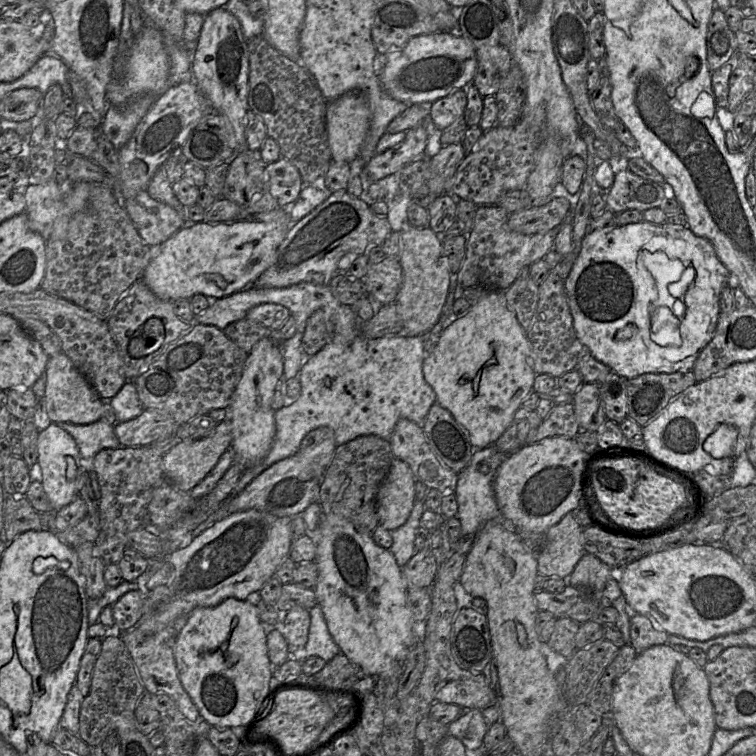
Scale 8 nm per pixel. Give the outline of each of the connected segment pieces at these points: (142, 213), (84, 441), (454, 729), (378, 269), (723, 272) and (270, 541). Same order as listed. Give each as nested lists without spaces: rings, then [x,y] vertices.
[[[146,191],[125,200],[124,209],[141,238],[150,247],[161,245],[186,223],[179,212],[152,199]]]
[[[98,420],[92,424],[75,425],[71,423],[57,423],[75,440],[80,457],[86,463],[103,449],[117,449],[121,444],[114,432],[114,426],[105,420]]]
[[[464,708],[464,713],[447,727],[449,734],[459,739],[465,748],[478,750],[484,746],[484,737],[490,725],[481,710]]]
[[[385,257],[381,262],[369,264],[363,283],[382,306],[395,303],[400,290],[403,271],[397,257]]]
[[[642,220],[638,223],[612,225],[604,228],[589,229],[583,238],[579,255],[566,278],[565,292],[568,299],[573,326],[576,335],[585,349],[601,363],[608,366],[618,375],[632,379],[646,373],[675,373],[692,371],[694,363],[702,350],[712,340],[720,315],[719,298],[721,289],[732,282],[730,272],[718,259],[712,244],[695,235],[688,226],[676,226],[668,223],[653,224]]]
[[[254,509],[226,515],[189,545],[169,555],[172,573],[165,584],[145,595],[135,627],[143,635],[152,635],[195,608],[214,607],[227,598],[246,600],[275,576],[282,562],[289,557],[293,542],[291,518],[276,517]]]

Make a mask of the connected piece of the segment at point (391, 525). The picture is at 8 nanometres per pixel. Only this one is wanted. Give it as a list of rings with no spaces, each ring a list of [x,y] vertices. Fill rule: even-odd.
[[[394,457],[376,495],[379,526],[392,532],[406,523],[415,504],[415,484],[410,467]]]

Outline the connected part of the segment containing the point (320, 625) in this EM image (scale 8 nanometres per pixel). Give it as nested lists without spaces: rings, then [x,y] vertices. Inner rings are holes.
[[[319,605],[309,609],[310,626],[306,645],[299,655],[299,660],[317,656],[326,662],[332,660],[341,651],[333,640],[325,621],[323,611]]]

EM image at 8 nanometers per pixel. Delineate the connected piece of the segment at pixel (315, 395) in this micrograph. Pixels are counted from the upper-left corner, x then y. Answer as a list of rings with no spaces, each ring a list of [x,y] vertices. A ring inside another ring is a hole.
[[[301,282],[284,288],[248,287],[227,297],[211,301],[208,309],[195,316],[194,323],[214,326],[223,331],[229,324],[245,319],[250,309],[264,303],[279,304],[286,307],[290,316],[295,319],[296,332],[282,345],[283,380],[298,378],[301,385],[301,394],[292,405],[284,406],[274,412],[276,432],[269,452],[261,462],[245,470],[229,498],[240,494],[256,477],[276,462],[296,454],[303,438],[316,428],[328,427],[332,429],[335,443],[340,446],[364,435],[376,435],[390,441],[395,425],[401,418],[407,418],[423,427],[431,406],[436,402],[436,393],[426,382],[422,369],[426,357],[423,344],[428,335],[366,338],[360,332],[362,321],[358,318],[354,309],[339,302],[329,284],[322,285],[313,282]],[[319,309],[324,310],[330,317],[334,324],[334,333],[328,344],[316,355],[309,357],[302,351],[302,338],[308,318]]]

